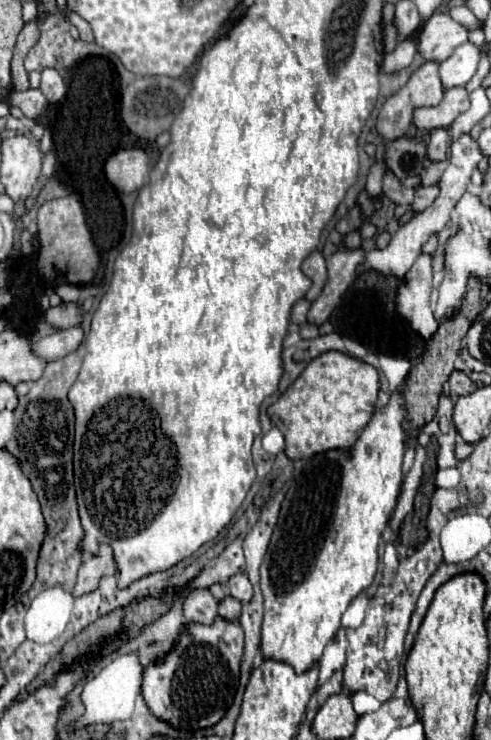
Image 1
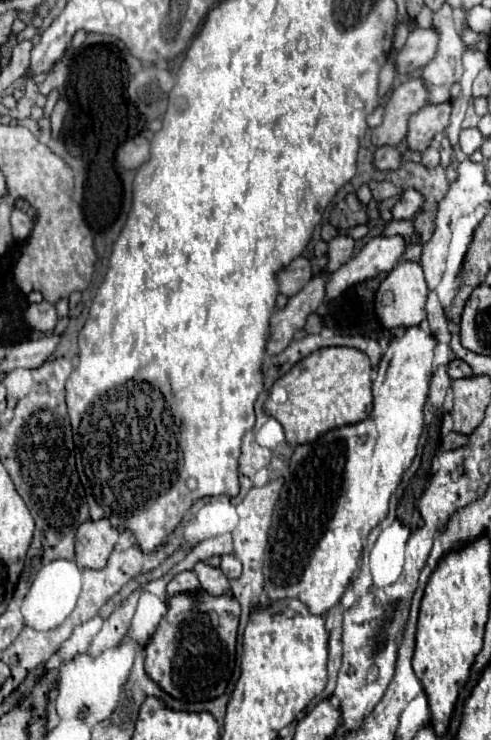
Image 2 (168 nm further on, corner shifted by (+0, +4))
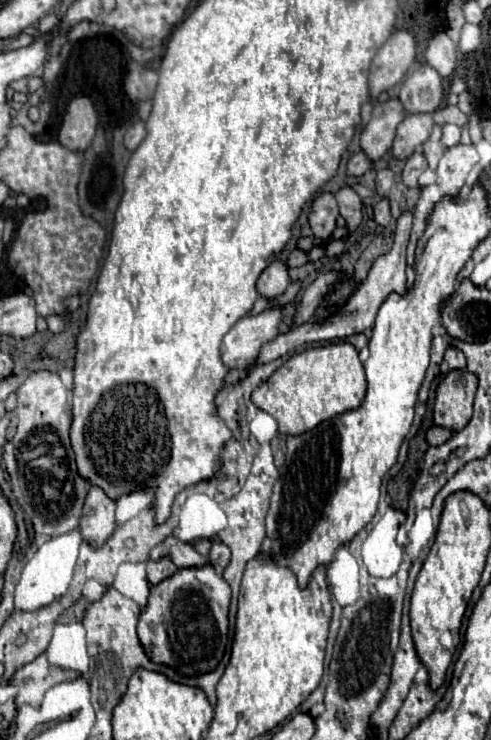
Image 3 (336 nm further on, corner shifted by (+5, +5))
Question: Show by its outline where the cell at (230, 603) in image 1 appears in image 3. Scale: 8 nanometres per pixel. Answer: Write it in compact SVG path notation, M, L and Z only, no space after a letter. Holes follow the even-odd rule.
M168 536L166 546L170 548L170 558L178 568L200 568L204 564L208 564L208 556L202 556L194 550L194 546L190 544L182 544L178 540L174 540L174 536Z

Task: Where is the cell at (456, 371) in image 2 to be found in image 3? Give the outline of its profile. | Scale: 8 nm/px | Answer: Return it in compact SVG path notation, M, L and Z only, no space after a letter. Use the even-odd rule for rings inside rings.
M448 348L444 360L448 362L450 370L466 370L466 358L462 356L462 352L458 352L458 348Z

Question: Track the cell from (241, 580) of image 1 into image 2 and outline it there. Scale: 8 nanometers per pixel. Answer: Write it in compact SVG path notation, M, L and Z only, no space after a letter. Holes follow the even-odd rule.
M221 555L221 565L219 567L229 579L237 579L241 575L241 561L235 559L233 555Z

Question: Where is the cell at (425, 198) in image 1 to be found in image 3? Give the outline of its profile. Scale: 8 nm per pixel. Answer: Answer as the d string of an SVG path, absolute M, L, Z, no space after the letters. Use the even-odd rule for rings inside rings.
M380 200L376 206L374 206L374 220L380 224L380 226L388 226L390 220L392 220L392 212L390 212L390 200Z

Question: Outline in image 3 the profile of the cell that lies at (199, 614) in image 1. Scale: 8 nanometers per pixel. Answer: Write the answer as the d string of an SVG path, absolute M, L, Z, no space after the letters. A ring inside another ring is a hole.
M164 558L164 560L160 560L160 562L148 562L148 564L150 564L150 576L148 576L148 580L150 580L152 586L160 584L162 580L166 580L166 578L170 578L172 574L178 572L176 564L174 564L170 558Z

